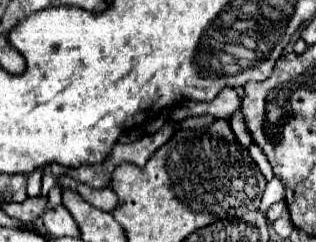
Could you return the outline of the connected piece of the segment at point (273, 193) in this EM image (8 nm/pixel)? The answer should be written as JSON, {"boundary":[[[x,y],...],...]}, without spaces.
{"boundary":[[[272,178],[272,180],[266,184],[266,188],[264,188],[264,194],[262,194],[258,212],[266,214],[266,210],[268,210],[274,202],[280,202],[280,200],[284,200],[284,186],[282,186],[282,182],[280,182],[278,178]]]}

